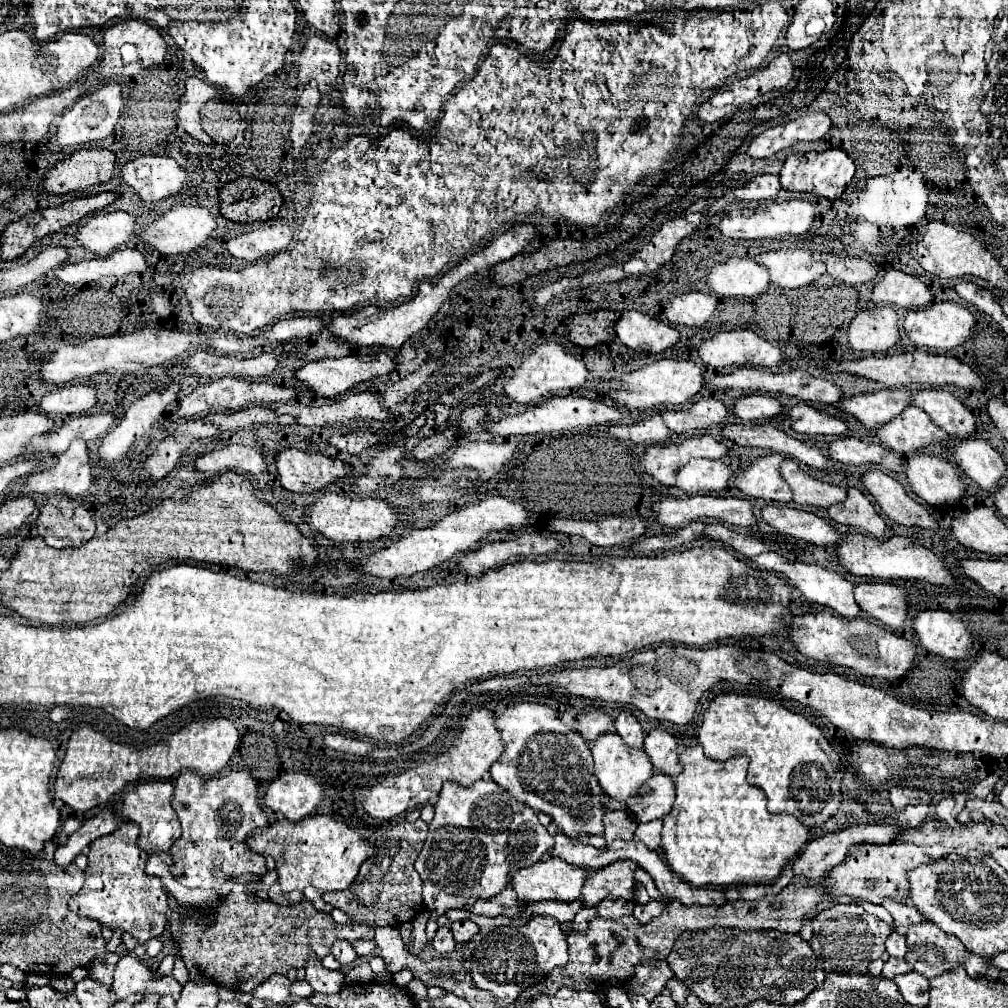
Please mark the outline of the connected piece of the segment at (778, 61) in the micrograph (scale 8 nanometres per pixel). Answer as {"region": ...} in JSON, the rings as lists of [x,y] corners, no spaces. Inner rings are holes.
{"region":[[[779,54],[779,56],[773,58],[773,62],[765,70],[759,72],[759,76],[769,78],[769,88],[771,90],[773,88],[783,88],[783,86],[787,86],[787,82],[793,76],[793,64],[791,64],[787,54]]]}

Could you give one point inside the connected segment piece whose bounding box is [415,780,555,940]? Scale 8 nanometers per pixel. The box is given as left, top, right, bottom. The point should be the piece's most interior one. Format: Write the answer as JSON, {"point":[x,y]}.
{"point":[458,866]}

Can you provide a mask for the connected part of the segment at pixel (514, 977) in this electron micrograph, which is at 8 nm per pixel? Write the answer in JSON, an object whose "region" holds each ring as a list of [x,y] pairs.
{"region":[[[533,914],[523,926],[503,926],[485,934],[473,946],[471,976],[479,990],[491,992],[501,1004],[513,1002],[527,986],[537,984],[555,966],[567,964],[567,942],[555,918]]]}

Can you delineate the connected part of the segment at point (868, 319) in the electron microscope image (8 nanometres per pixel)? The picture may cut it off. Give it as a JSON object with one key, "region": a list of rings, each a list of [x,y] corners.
{"region":[[[877,306],[875,310],[867,310],[867,312],[857,314],[849,322],[847,338],[849,338],[849,344],[851,344],[853,350],[863,350],[863,352],[871,352],[871,354],[883,354],[883,352],[891,350],[899,342],[899,326],[891,324],[889,306]]]}

